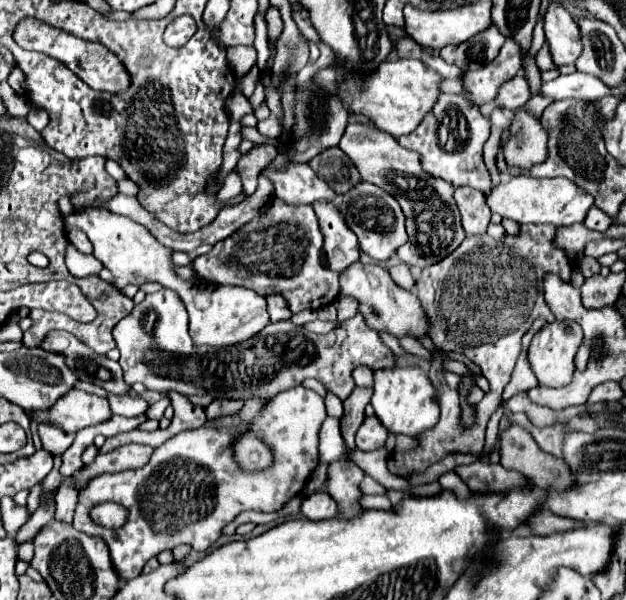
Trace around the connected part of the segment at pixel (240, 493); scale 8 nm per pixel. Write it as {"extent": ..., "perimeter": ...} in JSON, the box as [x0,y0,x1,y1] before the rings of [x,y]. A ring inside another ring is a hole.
{"extent":[74,386,326,582],"perimeter":[[[304,386],[280,392],[252,422],[252,430],[264,438],[274,452],[274,464],[262,472],[242,472],[232,460],[232,432],[202,426],[180,432],[158,446],[150,462],[136,470],[94,476],[78,494],[74,528],[106,540],[114,570],[122,582],[142,574],[144,564],[176,544],[190,544],[206,552],[220,536],[222,528],[244,510],[274,512],[296,496],[318,464],[318,430],[326,418],[324,398]],[[118,502],[128,510],[128,520],[120,530],[96,526],[90,518],[92,506]]]}

